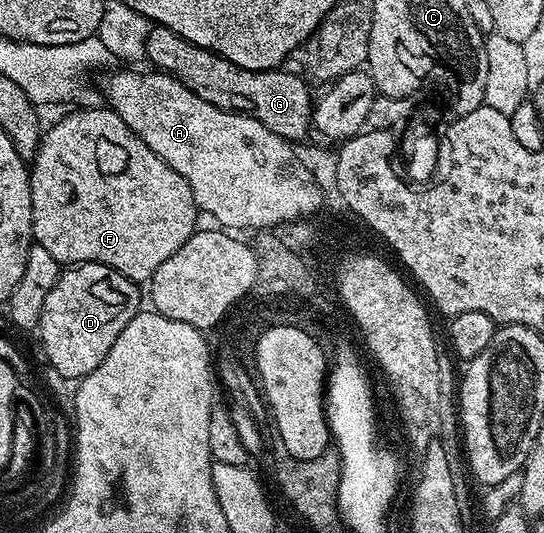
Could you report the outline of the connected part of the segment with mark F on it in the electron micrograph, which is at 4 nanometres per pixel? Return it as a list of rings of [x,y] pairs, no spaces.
[[[81,107],[78,110],[78,113],[67,114],[62,121],[55,122],[50,129],[48,126],[42,132],[41,141],[37,144],[37,153],[28,166],[33,240],[36,244],[43,246],[55,260],[61,262],[62,266],[81,265],[84,261],[103,263],[107,267],[119,271],[119,275],[123,275],[127,279],[138,283],[148,282],[149,278],[155,275],[159,263],[163,263],[163,259],[171,259],[171,255],[175,255],[175,251],[179,251],[179,247],[183,247],[183,243],[187,243],[187,239],[191,239],[191,235],[198,228],[199,210],[191,195],[191,187],[187,187],[187,179],[183,179],[183,175],[179,175],[179,171],[175,171],[166,161],[159,159],[159,155],[155,155],[155,151],[151,151],[151,147],[147,147],[147,143],[143,143],[143,139],[139,139],[139,135],[135,135],[135,131],[131,131],[131,127],[127,127],[127,123],[123,123],[123,119],[119,119],[119,115],[112,109]]]

